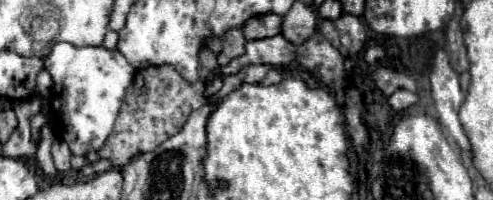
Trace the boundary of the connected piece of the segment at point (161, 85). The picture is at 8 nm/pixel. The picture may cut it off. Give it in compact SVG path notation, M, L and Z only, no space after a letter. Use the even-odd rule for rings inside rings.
M148 65L144 69L138 69L126 91L126 99L116 119L114 131L110 133L106 143L98 149L98 157L112 161L114 167L124 167L132 157L154 151L168 137L176 135L192 111L200 109L206 103L222 101L232 89L240 87L240 83L244 81L260 83L268 73L268 69L270 69L268 65L248 65L240 69L236 75L226 75L222 77L222 89L212 97L204 97L204 87L206 87L204 81L186 83L172 65Z

